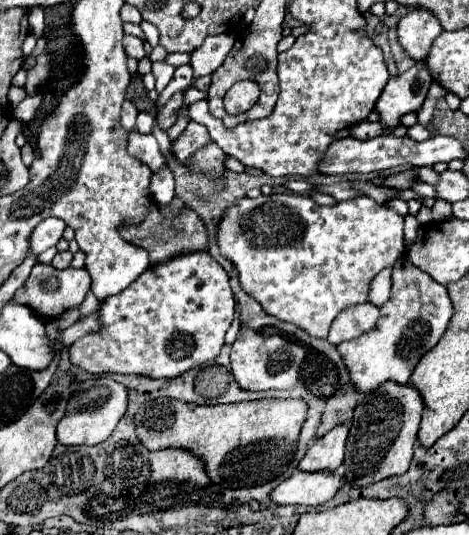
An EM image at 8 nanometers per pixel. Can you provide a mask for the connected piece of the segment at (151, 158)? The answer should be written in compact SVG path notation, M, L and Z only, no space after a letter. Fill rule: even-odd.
M135 129L129 131L127 153L131 157L141 159L151 171L157 171L165 163L165 157L159 151L159 145L157 145L157 141L155 141L155 137L151 133L149 135L143 135L143 133L135 131Z

